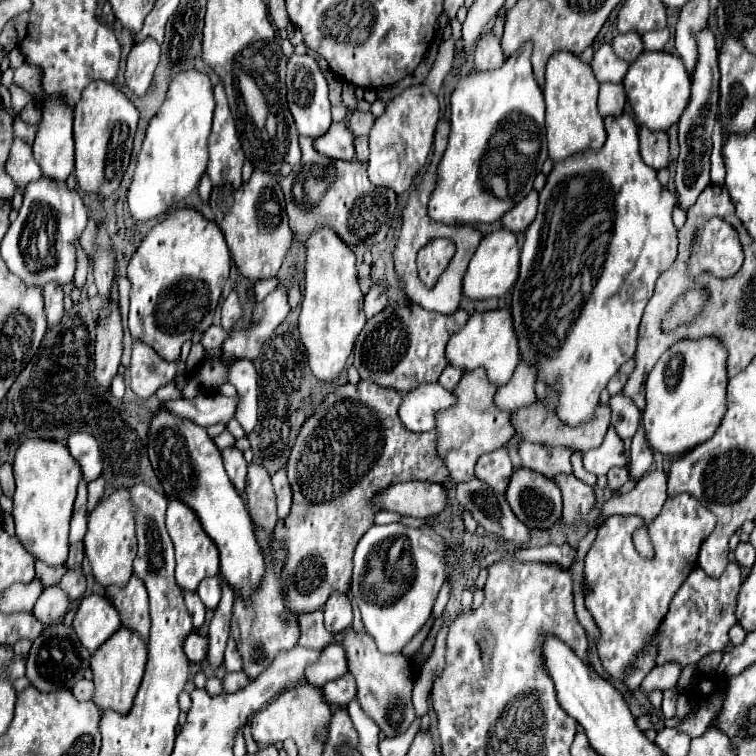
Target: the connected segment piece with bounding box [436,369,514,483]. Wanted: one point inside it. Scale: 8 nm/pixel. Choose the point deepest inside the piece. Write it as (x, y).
(474, 426)

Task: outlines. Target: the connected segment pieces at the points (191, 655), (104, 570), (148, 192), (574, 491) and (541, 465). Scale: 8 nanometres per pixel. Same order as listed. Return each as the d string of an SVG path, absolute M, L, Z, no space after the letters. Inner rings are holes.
M192 631L186 639L184 639L184 653L190 661L202 661L206 657L208 651L208 639L198 635L196 631Z
M126 489L114 491L104 499L88 517L88 531L84 535L84 553L92 565L92 573L98 583L124 587L132 577L132 561L136 557L136 531L134 511Z
M184 71L172 79L162 107L148 125L134 177L128 187L128 209L136 223L164 215L198 187L208 163L212 111L214 97L208 75L200 71Z
M572 473L558 475L558 479L554 479L554 481L562 491L562 499L564 499L564 513L562 515L564 515L566 525L574 525L578 521L584 521L596 503L594 489L590 485L586 485L584 481L580 481Z
M522 441L520 447L520 457L522 457L522 467L534 469L548 479L554 479L556 473L570 473L570 451L564 447L542 447L530 441Z

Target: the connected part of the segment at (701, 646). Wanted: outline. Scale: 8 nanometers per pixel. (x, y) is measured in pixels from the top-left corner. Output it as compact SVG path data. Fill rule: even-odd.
M730 563L720 577L706 575L700 567L688 575L682 587L676 591L670 609L660 625L656 665L676 663L680 667L696 665L704 655L712 651L724 651L730 643L728 631L736 619L736 597L742 585L742 571L738 563Z

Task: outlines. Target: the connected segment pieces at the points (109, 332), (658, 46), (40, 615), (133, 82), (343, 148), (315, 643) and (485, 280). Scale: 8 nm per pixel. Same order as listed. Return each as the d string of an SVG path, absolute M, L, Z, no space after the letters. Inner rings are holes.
M112 303L110 319L98 327L96 355L94 355L94 379L102 389L110 389L112 379L118 373L122 357L122 325L118 305Z
M658 29L658 31L650 31L642 35L642 43L648 51L662 51L666 41L668 41L668 29Z
M54 585L54 587L46 587L40 593L32 613L36 615L38 621L42 621L44 625L50 625L62 619L66 615L66 609L68 609L68 597L58 585Z
M144 39L132 47L126 63L126 87L136 95L144 95L154 77L160 59L160 45L154 39Z
M344 121L332 123L326 135L320 135L314 141L314 149L330 159L352 161L354 159L354 135L350 133Z
M320 609L312 611L310 615L300 615L298 623L300 623L298 645L302 645L302 647L320 651L326 643L330 643L334 639L334 633L326 631L326 627L324 627L324 613Z
M500 229L500 231L494 231L490 235L486 235L480 241L480 245L478 245L478 249L476 249L474 257L470 259L470 265L464 273L462 293L472 301L502 297L516 283L518 263L520 263L520 253L518 253L518 241L516 241L514 233L510 233L506 229Z

